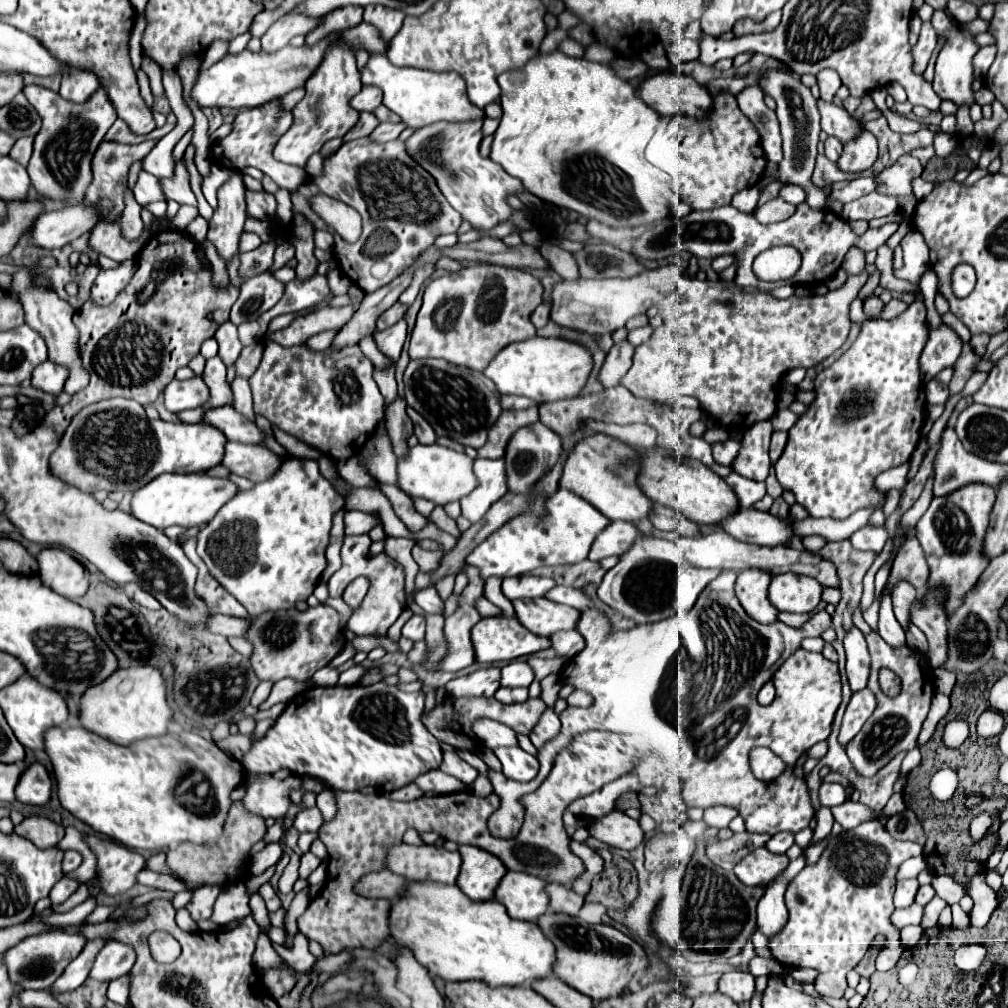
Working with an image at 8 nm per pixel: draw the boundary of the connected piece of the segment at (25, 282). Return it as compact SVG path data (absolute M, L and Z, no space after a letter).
M20 270L12 278L14 278L12 290L20 296L20 302L24 306L24 322L44 338L44 342L48 346L48 358L54 364L60 364L60 366L68 368L68 380L64 384L64 392L66 394L76 394L76 392L84 390L90 382L90 374L80 362L80 348L78 348L80 334L78 334L78 330L72 322L74 308L68 302L60 300L54 290L32 286L32 276L30 276L28 270Z

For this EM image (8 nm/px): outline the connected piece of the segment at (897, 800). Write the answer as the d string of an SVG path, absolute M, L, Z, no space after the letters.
M894 793L885 806L884 810L882 811L882 814L892 816L894 814L899 814L900 812L903 812L905 809L906 805L904 802L903 794Z

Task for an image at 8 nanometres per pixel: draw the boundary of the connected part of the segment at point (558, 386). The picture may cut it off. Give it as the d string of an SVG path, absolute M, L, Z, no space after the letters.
M528 338L522 342L514 342L498 352L498 356L490 362L484 374L496 384L502 394L516 394L534 400L536 404L576 398L580 390L586 386L586 380L594 368L592 352L582 344L564 340L564 338Z

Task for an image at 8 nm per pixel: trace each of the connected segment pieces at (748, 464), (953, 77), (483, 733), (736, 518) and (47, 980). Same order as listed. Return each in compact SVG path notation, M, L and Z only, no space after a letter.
M760 422L744 432L740 458L736 458L734 472L744 474L744 478L750 478L756 482L764 482L768 478L768 472L772 468L772 462L768 458L772 432L774 428L770 422Z
M944 10L934 12L932 26L934 26L938 36L946 38L946 44L942 46L942 50L938 52L938 58L936 58L932 86L942 100L952 100L956 106L972 106L974 104L974 90L972 90L974 66L972 66L972 58L980 50L980 46L974 44L974 36L968 34L968 32L962 32L962 28L958 28Z
M480 720L474 724L474 732L476 736L484 742L484 746L488 748L500 748L500 746L518 746L518 738L516 732L500 722L494 720Z
M738 508L720 522L720 528L740 542L758 546L784 546L792 536L790 520L778 520L770 512L760 512L756 508Z
M54 926L48 932L40 932L40 934L28 936L28 938L24 938L22 942L18 942L14 948L10 948L6 952L4 962L8 966L10 980L14 984L20 984L22 988L46 990L46 988L50 988L56 982L56 978L64 972L64 968L80 954L84 944L86 944L84 934L66 932L62 926Z

